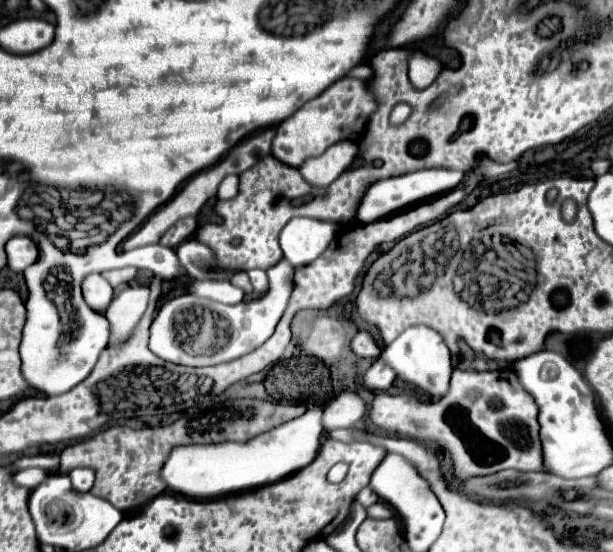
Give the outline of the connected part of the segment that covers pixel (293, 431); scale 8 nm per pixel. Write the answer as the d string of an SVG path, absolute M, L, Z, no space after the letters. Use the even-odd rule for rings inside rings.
M321 407L309 409L305 415L283 423L245 443L223 441L205 445L181 445L171 451L161 467L161 479L175 493L191 499L215 499L231 493L257 489L277 479L289 477L309 465L321 447Z

